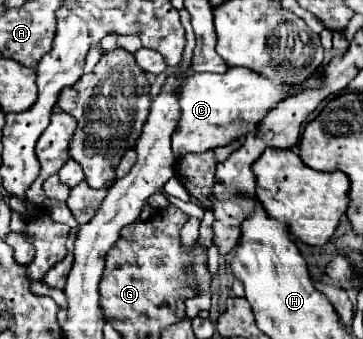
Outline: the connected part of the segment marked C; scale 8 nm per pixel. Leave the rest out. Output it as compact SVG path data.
M229 68L225 74L199 74L191 72L179 80L177 98L181 108L181 118L177 124L177 134L173 134L173 154L181 158L189 152L207 152L217 146L227 146L229 142L243 138L247 132L255 130L263 116L275 108L281 100L303 92L305 88L319 88L321 72L307 78L299 86L273 86L261 74L253 74L247 68Z

